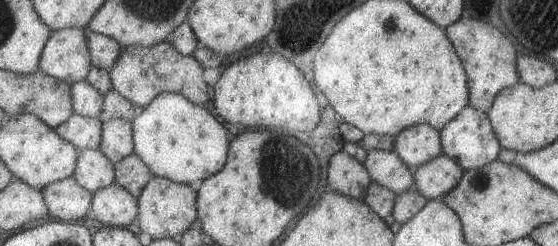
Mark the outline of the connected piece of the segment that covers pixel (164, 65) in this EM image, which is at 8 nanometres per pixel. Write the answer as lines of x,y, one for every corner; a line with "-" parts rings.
170,40
152,47
141,45
124,47
110,73
114,88
140,110
149,106
161,93
169,92
182,94
196,105
205,105
209,102
207,94
209,84
205,82
204,66
194,55
185,56
179,52

